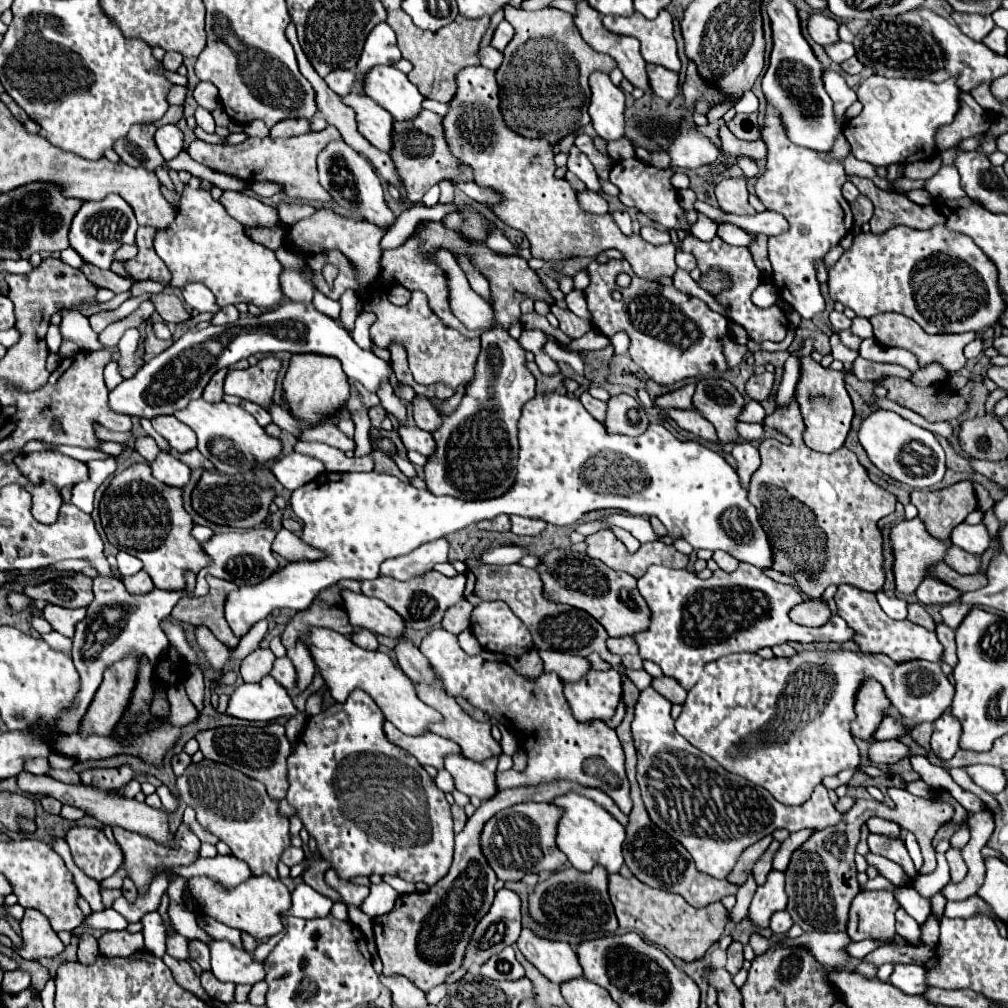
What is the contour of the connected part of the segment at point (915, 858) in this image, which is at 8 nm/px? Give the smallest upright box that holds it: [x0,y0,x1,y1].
[904,832,922,870]

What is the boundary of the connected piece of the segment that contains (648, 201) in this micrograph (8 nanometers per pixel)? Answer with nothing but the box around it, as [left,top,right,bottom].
[610,158,680,230]

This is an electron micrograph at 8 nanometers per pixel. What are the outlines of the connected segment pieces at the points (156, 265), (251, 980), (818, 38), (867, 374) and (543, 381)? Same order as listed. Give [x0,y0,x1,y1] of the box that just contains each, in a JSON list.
[[126,226,170,280],[208,940,264,984],[808,14,838,46],[854,358,912,380],[530,362,566,394]]

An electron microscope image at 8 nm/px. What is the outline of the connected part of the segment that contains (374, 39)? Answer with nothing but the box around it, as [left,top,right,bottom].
[354,22,402,94]

